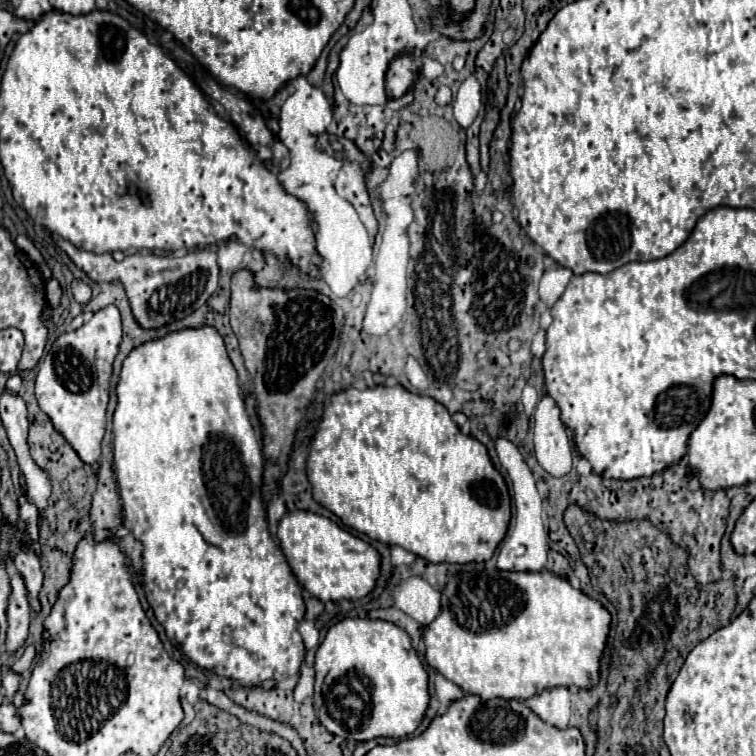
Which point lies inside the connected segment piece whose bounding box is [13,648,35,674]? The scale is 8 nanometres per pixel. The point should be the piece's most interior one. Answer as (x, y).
(26, 660)

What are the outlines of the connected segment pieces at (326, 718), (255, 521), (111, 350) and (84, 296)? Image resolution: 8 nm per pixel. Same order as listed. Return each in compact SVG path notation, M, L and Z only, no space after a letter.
M345 618L329 628L315 654L315 706L321 724L343 740L367 742L373 738L405 738L413 734L429 708L429 676L411 646L409 634L385 620Z
M189 328L171 332L161 340L147 342L135 348L123 362L121 378L117 384L117 410L113 414L113 454L115 454L115 474L119 484L119 496L125 506L125 522L135 540L143 546L143 588L147 600L163 624L169 640L177 642L183 652L201 668L213 670L217 676L231 678L241 682L243 686L259 686L263 682L283 682L299 672L299 666L305 658L303 638L299 634L299 624L305 618L305 602L301 594L301 584L291 572L285 554L279 544L273 540L267 510L263 510L263 454L261 440L255 434L249 414L245 410L243 394L237 382L237 372L227 356L223 338L213 328Z
M107 306L99 312L95 312L93 318L89 322L85 322L79 330L65 332L53 342L49 354L41 362L41 368L39 368L39 374L35 380L35 396L41 410L51 418L55 430L73 446L73 450L87 464L99 462L101 440L105 434L105 412L107 412L107 404L109 404L109 380L113 374L113 362L119 352L119 344L121 344L119 310L115 306Z
M73 280L71 284L71 292L73 292L73 298L79 302L79 304L87 304L91 300L91 288L81 282L81 280Z

